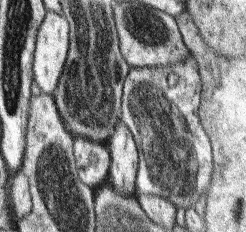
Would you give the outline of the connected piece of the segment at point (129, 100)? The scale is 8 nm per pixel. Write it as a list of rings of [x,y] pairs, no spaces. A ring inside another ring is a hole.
[[[191,54],[184,62],[168,64],[168,67],[132,67],[123,85],[119,118],[130,129],[137,144],[139,152],[137,190],[142,194],[155,194],[165,198],[177,208],[188,209],[192,206],[200,208],[202,202],[208,198],[208,191],[212,186],[213,150],[199,117],[201,84],[198,63]]]

